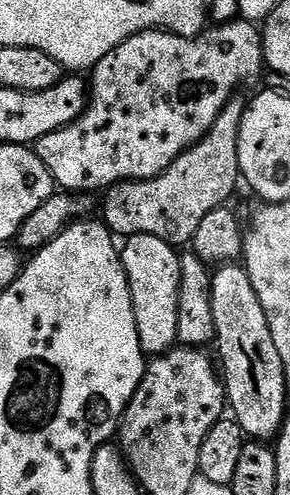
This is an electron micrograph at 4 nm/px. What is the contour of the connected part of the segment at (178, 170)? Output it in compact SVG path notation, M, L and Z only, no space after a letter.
M236 95L223 108L217 123L195 144L192 149L181 154L161 175L144 181L122 181L111 186L102 194L103 214L101 220L116 238L126 239L133 235L157 235L165 243L176 247L186 246L197 235L198 225L209 216L209 211L217 211L228 204L227 201L241 185L238 165L238 132L245 106L242 96Z

